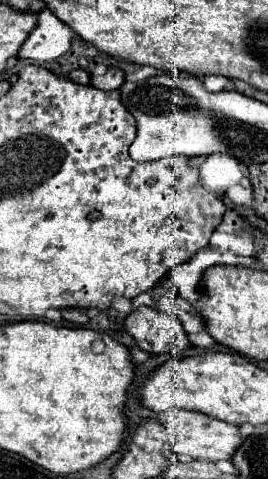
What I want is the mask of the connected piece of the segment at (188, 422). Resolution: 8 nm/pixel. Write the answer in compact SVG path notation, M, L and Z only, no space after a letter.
M171 410L171 412L159 414L157 418L165 424L169 442L173 444L173 452L177 456L189 456L193 460L209 460L209 462L231 460L235 450L243 444L243 438L239 434L239 426L209 418L207 414L201 414L201 412Z

